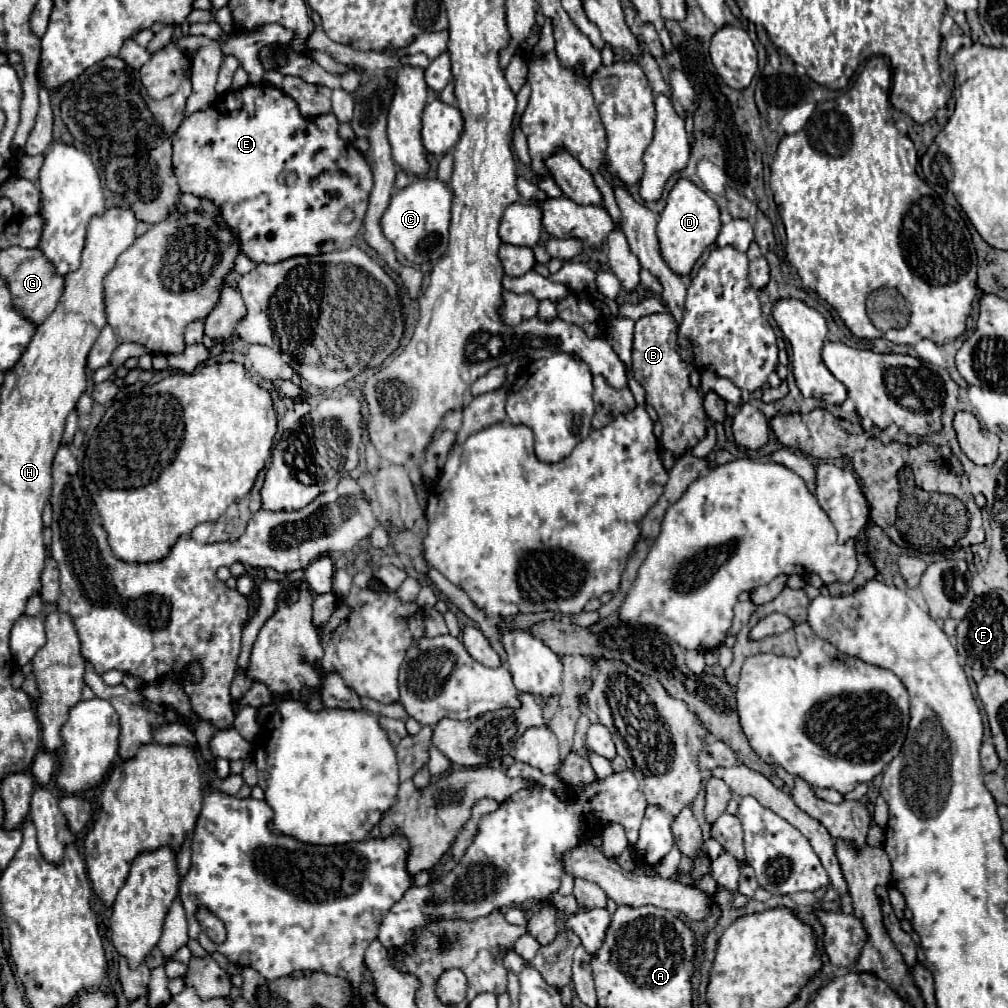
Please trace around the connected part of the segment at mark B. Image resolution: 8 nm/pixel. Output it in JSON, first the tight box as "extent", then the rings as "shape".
{"extent":[633,312,707,458],"shape":[[[669,312],[643,316],[635,324],[633,340],[633,370],[639,384],[645,388],[647,406],[651,406],[663,426],[661,446],[671,450],[675,458],[683,456],[687,448],[693,448],[707,434],[707,414],[703,410],[703,398],[689,384],[691,366],[685,364],[677,352],[677,322]]]}

